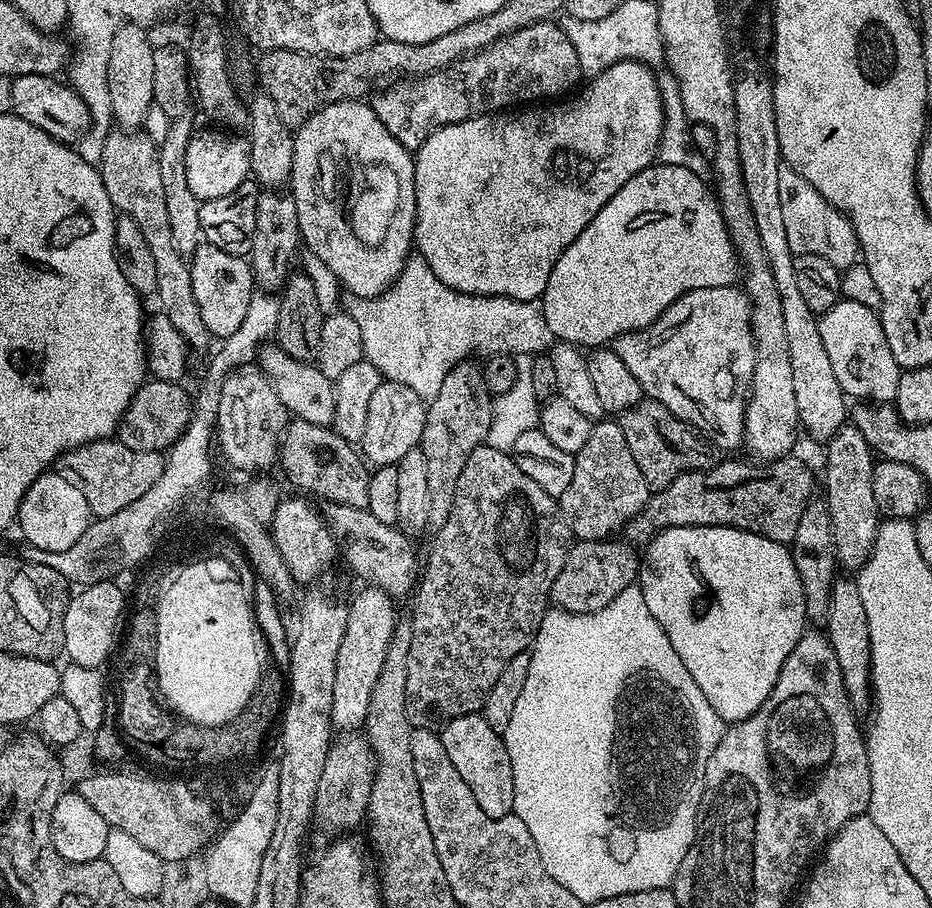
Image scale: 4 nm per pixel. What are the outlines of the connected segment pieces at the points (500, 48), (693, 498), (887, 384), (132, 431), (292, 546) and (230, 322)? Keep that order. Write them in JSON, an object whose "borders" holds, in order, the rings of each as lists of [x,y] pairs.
{"borders":[[[[556,22],[531,24],[514,34],[503,36],[490,47],[471,53],[440,72],[404,78],[387,85],[383,90],[377,91],[370,100],[374,114],[378,114],[378,122],[382,122],[382,126],[386,126],[386,130],[390,130],[390,134],[394,134],[394,138],[398,138],[404,148],[415,150],[422,146],[422,142],[426,142],[430,133],[447,124],[457,124],[483,112],[491,114],[508,110],[521,102],[540,102],[543,101],[540,100],[543,96],[560,96],[563,92],[570,91],[582,80],[578,54],[574,46],[570,46],[570,38],[566,38],[563,27],[559,23],[552,23]]],[[[789,454],[780,460],[767,462],[743,459],[721,459],[708,472],[687,472],[674,478],[670,486],[653,491],[644,509],[629,524],[624,525],[623,535],[633,545],[644,546],[656,533],[674,526],[718,526],[719,528],[737,528],[743,532],[758,534],[762,538],[770,538],[777,546],[791,545],[794,530],[798,530],[798,518],[802,518],[806,506],[813,499],[812,487],[815,484],[817,487],[817,477],[816,480],[812,477],[811,470],[796,457],[796,454]]],[[[841,298],[823,312],[819,322],[822,346],[826,346],[830,366],[834,366],[834,378],[838,378],[845,397],[857,396],[855,399],[860,402],[895,401],[902,370],[898,362],[894,362],[894,354],[890,354],[890,342],[877,309]]],[[[145,379],[140,389],[134,394],[130,406],[124,411],[124,418],[118,425],[118,438],[130,450],[146,450],[147,452],[163,453],[171,449],[177,438],[192,423],[194,409],[192,400],[186,389],[179,383]]],[[[296,496],[290,497],[289,500],[288,497],[281,499],[280,505],[274,510],[270,531],[274,546],[278,546],[278,554],[282,554],[282,562],[286,562],[286,570],[290,570],[290,574],[301,585],[308,586],[319,581],[316,579],[338,560],[338,545],[333,540],[332,531],[323,515],[317,509],[316,512],[312,509],[313,501]]],[[[201,242],[190,256],[192,281],[194,282],[194,299],[198,301],[198,310],[202,310],[202,322],[209,337],[223,338],[234,334],[246,318],[250,298],[254,294],[251,263],[243,256],[226,254],[218,246]]]]}

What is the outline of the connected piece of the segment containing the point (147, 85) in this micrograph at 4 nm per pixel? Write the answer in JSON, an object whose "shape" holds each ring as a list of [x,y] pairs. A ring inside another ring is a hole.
{"shape":[[[123,24],[114,34],[114,42],[110,42],[110,66],[108,81],[110,82],[110,106],[112,119],[121,129],[136,130],[143,125],[146,110],[152,105],[154,90],[154,41],[148,37],[144,24]]]}

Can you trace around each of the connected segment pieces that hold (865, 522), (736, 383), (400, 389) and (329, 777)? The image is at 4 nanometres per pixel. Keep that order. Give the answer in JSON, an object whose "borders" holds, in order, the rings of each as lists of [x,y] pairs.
{"borders":[[[[845,422],[832,435],[826,442],[826,448],[828,453],[824,456],[822,488],[824,484],[823,499],[830,514],[836,562],[841,569],[859,570],[870,558],[882,523],[878,502],[874,502],[874,489],[870,486],[874,453],[866,438],[862,438],[862,430],[855,428],[851,422]]],[[[714,286],[713,288],[682,292],[673,304],[666,306],[666,310],[658,319],[650,322],[650,326],[622,334],[612,341],[610,347],[613,352],[618,354],[618,358],[622,358],[622,362],[628,367],[630,374],[634,374],[634,378],[638,378],[647,399],[656,400],[662,406],[666,406],[666,410],[670,410],[678,419],[695,428],[701,436],[715,444],[717,449],[724,450],[724,448],[736,447],[739,449],[741,447],[744,438],[744,411],[748,405],[748,393],[752,391],[754,362],[756,361],[756,343],[752,333],[752,305],[749,304],[748,295],[744,293],[743,287]]],[[[381,379],[378,390],[374,390],[374,394],[370,397],[370,410],[366,413],[366,434],[362,441],[362,455],[365,461],[372,466],[397,465],[403,455],[419,445],[422,430],[426,426],[427,413],[426,401],[418,394],[414,394],[414,390],[410,390],[410,386],[402,386],[393,380]]],[[[344,734],[333,743],[326,754],[326,766],[322,766],[322,779],[318,781],[318,794],[314,798],[314,820],[332,834],[348,834],[356,823],[365,819],[370,800],[370,790],[374,786],[376,755],[372,752],[367,739],[360,734]]]]}

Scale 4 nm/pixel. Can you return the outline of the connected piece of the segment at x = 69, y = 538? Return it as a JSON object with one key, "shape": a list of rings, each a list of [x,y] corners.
{"shape":[[[54,470],[44,472],[35,479],[19,504],[16,522],[25,540],[31,547],[50,550],[69,549],[85,533],[91,524],[92,515],[79,489],[67,482]]]}

